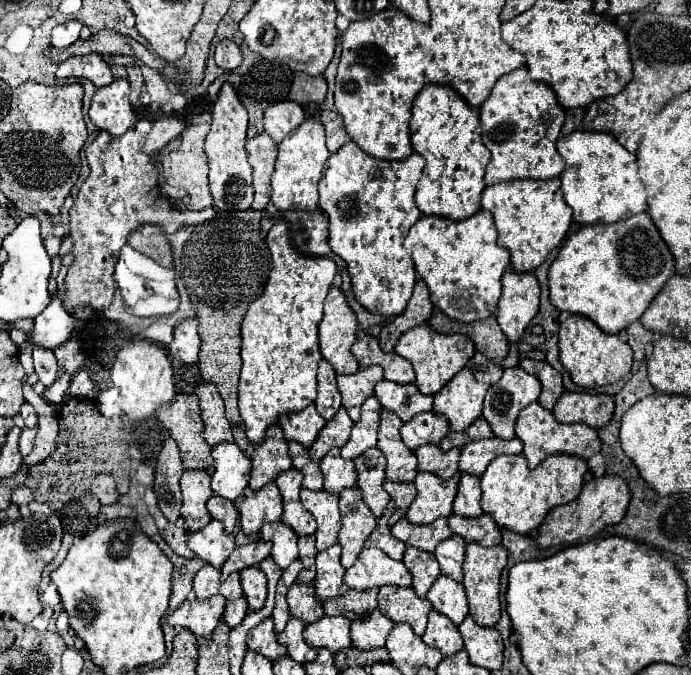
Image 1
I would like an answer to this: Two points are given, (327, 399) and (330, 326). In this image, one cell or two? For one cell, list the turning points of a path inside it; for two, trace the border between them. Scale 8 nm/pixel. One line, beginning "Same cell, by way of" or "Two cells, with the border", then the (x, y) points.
Two cells, with the border (322, 359), (326, 359), (334, 367), (334, 370), (337, 372), (337, 375)

